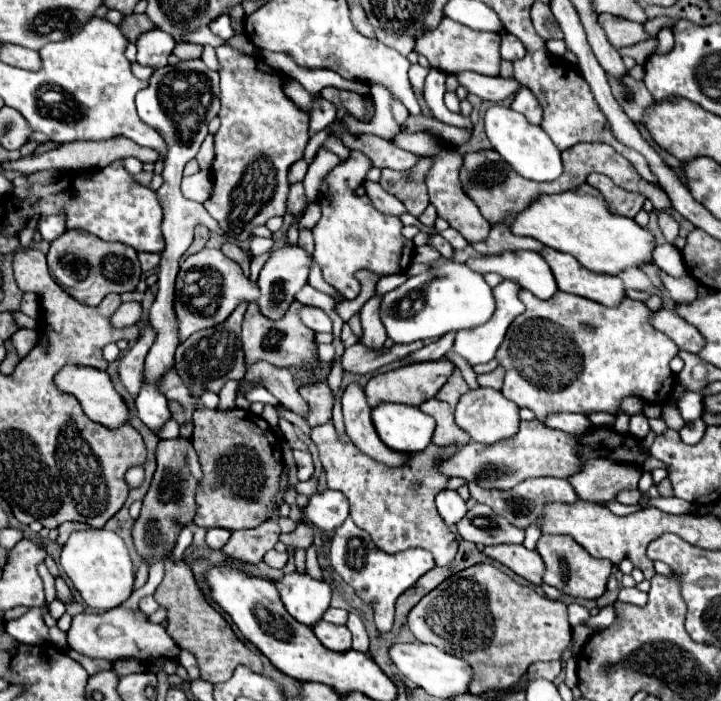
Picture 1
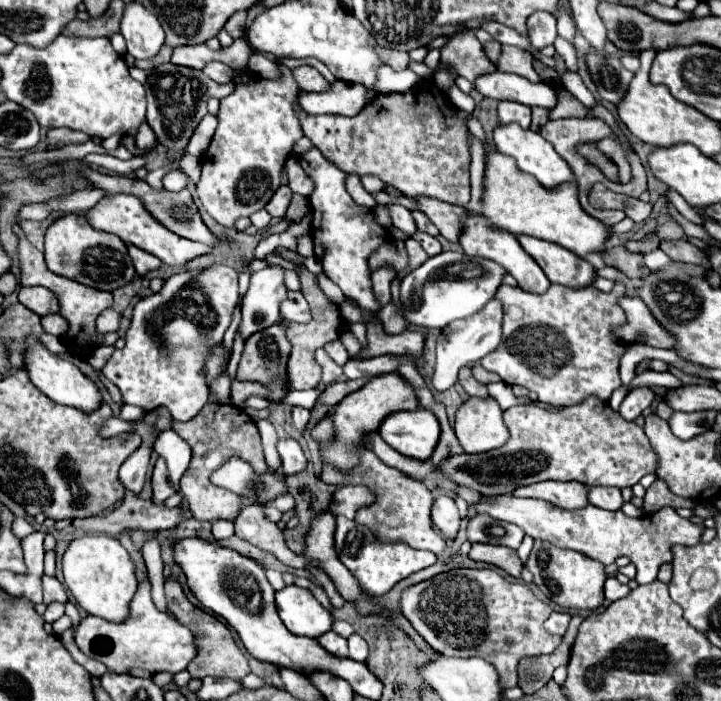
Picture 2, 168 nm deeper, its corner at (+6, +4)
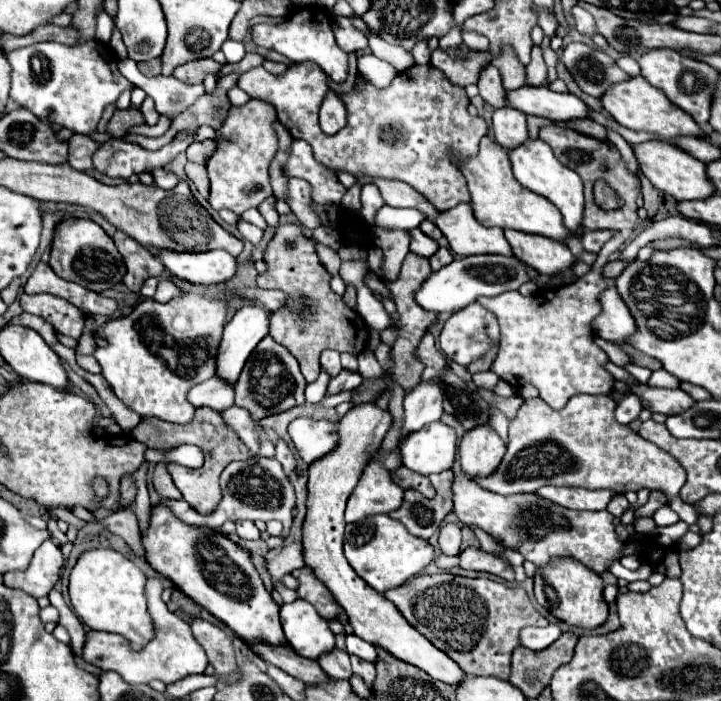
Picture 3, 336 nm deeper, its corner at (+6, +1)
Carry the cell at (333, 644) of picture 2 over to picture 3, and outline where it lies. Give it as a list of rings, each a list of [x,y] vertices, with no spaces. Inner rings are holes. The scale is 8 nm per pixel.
[[[334,647],[328,653],[322,653],[318,657],[320,667],[332,677],[332,679],[348,679],[352,675],[350,667],[350,655],[338,647]]]

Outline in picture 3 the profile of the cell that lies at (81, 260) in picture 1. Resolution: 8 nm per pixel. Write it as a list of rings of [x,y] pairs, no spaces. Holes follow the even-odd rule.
[[[62,219],[54,229],[54,241],[50,247],[50,267],[66,281],[78,283],[90,291],[106,291],[122,283],[126,275],[126,263],[118,253],[112,237],[90,219]]]

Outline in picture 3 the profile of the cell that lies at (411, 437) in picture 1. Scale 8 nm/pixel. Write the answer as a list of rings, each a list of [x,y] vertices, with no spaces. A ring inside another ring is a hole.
[[[434,421],[400,439],[400,455],[404,467],[420,475],[450,469],[456,453],[456,433],[442,421]]]

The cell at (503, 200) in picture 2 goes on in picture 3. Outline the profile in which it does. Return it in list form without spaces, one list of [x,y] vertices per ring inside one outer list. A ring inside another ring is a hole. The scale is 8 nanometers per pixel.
[[[482,137],[480,153],[468,161],[462,161],[460,169],[468,181],[468,189],[472,195],[470,203],[474,207],[474,215],[478,217],[478,221],[482,225],[516,229],[522,233],[542,235],[542,237],[548,237],[554,241],[566,241],[570,237],[582,237],[582,231],[580,233],[566,231],[566,227],[562,225],[562,215],[558,213],[558,209],[550,201],[546,201],[542,195],[528,191],[526,187],[522,187],[514,179],[506,149],[502,149],[498,143],[490,141],[488,137]]]

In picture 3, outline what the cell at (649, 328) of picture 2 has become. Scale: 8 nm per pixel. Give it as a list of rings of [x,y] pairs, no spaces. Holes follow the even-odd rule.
[[[608,287],[600,295],[600,303],[602,313],[594,319],[594,333],[610,343],[626,343],[626,339],[632,337],[638,327],[628,305],[618,295],[618,289]]]

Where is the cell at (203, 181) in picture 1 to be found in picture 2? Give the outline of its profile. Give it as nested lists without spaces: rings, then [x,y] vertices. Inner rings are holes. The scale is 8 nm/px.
[[[172,170],[170,174],[166,174],[166,178],[162,180],[162,184],[164,184],[164,190],[178,192],[178,190],[186,188],[186,184],[188,184],[188,176],[186,176],[184,172],[180,172],[180,170]]]

